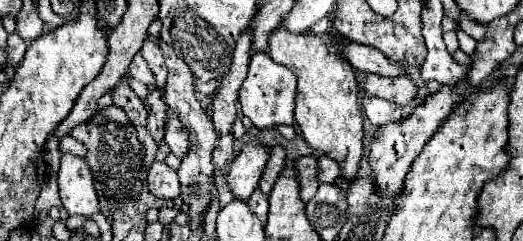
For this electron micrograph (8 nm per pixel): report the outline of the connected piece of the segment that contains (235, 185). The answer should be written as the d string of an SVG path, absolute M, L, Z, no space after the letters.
M250 142L242 148L242 152L232 160L230 172L226 176L228 188L234 200L248 202L252 192L258 186L258 180L268 162L268 148L256 142Z

